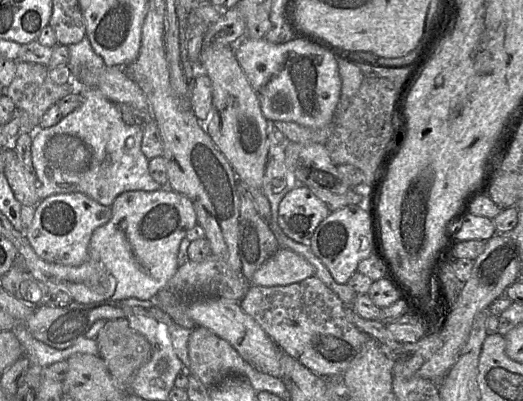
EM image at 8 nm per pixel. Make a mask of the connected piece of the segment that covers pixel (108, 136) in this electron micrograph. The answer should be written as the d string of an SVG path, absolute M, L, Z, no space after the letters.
M77 86L77 91L80 91L83 95L83 100L81 105L72 111L70 114L63 116L63 118L54 126L49 128L39 128L33 133L31 154L32 154L32 164L33 171L37 178L37 194L40 200L43 200L51 195L60 194L60 193L83 193L100 203L101 205L111 207L114 200L122 193L129 191L156 191L162 186L153 180L148 171L148 159L141 152L141 141L142 141L142 128L138 125L126 125L121 118L121 111L118 104L110 101L105 98L98 90L96 89L83 89L80 86Z

